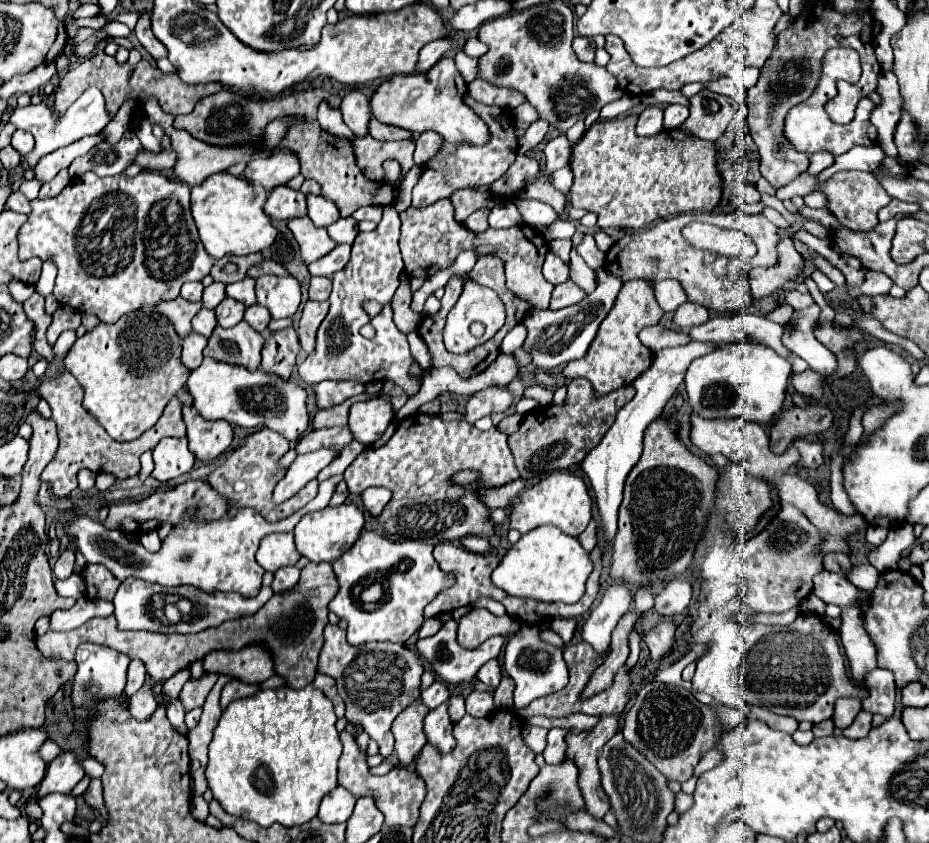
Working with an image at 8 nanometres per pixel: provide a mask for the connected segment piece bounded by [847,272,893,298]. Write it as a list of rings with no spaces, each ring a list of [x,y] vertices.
[[[867,272],[865,282],[859,288],[849,288],[847,286],[847,290],[849,290],[851,298],[857,298],[861,294],[887,294],[891,290],[891,286],[893,286],[893,280],[887,274],[883,274],[883,272]]]

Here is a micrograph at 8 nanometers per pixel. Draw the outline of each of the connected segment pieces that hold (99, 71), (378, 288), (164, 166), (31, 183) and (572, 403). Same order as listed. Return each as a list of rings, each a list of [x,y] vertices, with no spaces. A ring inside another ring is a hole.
[[[100,52],[96,56],[83,60],[81,64],[73,66],[67,72],[67,76],[59,82],[59,86],[55,90],[55,106],[53,106],[53,110],[57,114],[63,114],[77,100],[77,96],[81,96],[91,86],[95,86],[95,88],[99,88],[103,92],[105,104],[107,104],[107,114],[111,118],[117,114],[117,110],[121,108],[121,104],[125,100],[131,98],[131,100],[137,102],[133,118],[131,118],[131,130],[135,130],[139,126],[139,122],[143,120],[143,104],[147,100],[151,100],[151,98],[155,98],[165,112],[171,112],[173,116],[177,116],[177,114],[189,114],[201,98],[211,96],[211,94],[215,94],[215,92],[219,92],[223,88],[221,84],[197,84],[197,86],[183,84],[177,74],[163,74],[159,68],[151,66],[147,60],[141,60],[131,70],[129,62],[119,64],[115,57],[109,56],[105,52]]]
[[[393,206],[383,208],[383,218],[373,232],[359,232],[347,266],[333,274],[333,292],[329,296],[329,314],[317,330],[315,350],[299,364],[299,376],[307,384],[317,384],[323,380],[355,380],[361,384],[375,380],[393,380],[409,396],[413,396],[421,380],[409,378],[407,370],[413,362],[409,352],[407,336],[401,334],[393,322],[391,300],[399,288],[399,272],[403,270],[403,260],[399,252],[399,214]],[[375,300],[383,304],[383,310],[377,316],[369,316],[363,310],[363,304]],[[371,324],[375,328],[373,338],[363,338],[359,330]]]
[[[168,136],[161,138],[161,150],[159,152],[149,152],[141,150],[135,156],[135,164],[139,164],[145,170],[157,170],[157,172],[167,172],[175,164],[175,152],[171,150],[171,141]]]
[[[32,179],[28,181],[24,181],[20,186],[20,191],[29,199],[34,200],[38,198],[39,190],[43,183]]]
[[[573,378],[567,386],[565,404],[561,404],[561,406],[549,404],[549,406],[537,408],[535,412],[525,414],[531,418],[527,418],[519,426],[519,430],[509,436],[509,448],[511,448],[515,466],[521,474],[521,478],[525,478],[525,480],[537,478],[537,476],[549,474],[553,470],[561,470],[561,468],[579,464],[579,460],[583,460],[583,456],[603,440],[603,436],[607,434],[607,430],[611,428],[611,424],[615,420],[617,410],[627,400],[631,400],[633,392],[635,390],[631,386],[625,386],[603,398],[593,400],[591,384],[585,378]],[[539,412],[555,412],[555,414],[545,416]],[[537,416],[543,416],[543,420],[539,420]],[[591,430],[593,430],[593,444],[591,444]]]

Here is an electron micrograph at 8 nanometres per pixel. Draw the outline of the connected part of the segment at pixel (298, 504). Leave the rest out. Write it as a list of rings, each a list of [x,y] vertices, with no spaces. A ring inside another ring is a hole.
[[[259,430],[255,432],[245,446],[241,446],[239,450],[235,450],[227,462],[223,466],[219,466],[215,472],[209,474],[209,484],[229,502],[229,510],[227,516],[235,516],[237,510],[241,508],[253,508],[255,512],[259,512],[265,520],[269,522],[279,522],[287,516],[291,516],[293,512],[297,512],[299,508],[303,508],[309,500],[313,500],[317,496],[317,480],[311,480],[307,484],[307,488],[299,490],[299,494],[295,494],[291,500],[283,502],[283,504],[271,504],[271,492],[275,488],[275,484],[283,478],[285,470],[277,468],[277,460],[285,454],[287,448],[287,440],[283,436],[279,436],[279,432],[273,430]]]

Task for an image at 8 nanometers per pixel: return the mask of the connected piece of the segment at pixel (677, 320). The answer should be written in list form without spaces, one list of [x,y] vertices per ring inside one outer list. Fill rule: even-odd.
[[[685,302],[681,304],[675,314],[673,314],[673,324],[679,328],[679,330],[687,330],[691,326],[697,326],[697,324],[703,324],[709,320],[709,312],[707,308],[699,306],[699,304],[693,304],[693,302]]]

